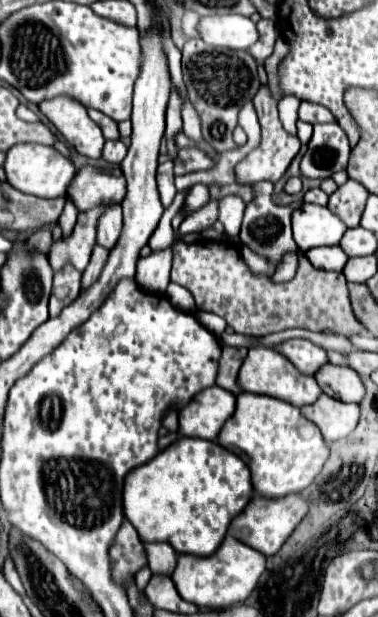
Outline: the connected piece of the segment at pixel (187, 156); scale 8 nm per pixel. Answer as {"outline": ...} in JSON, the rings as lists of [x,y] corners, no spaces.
{"outline":[[[188,147],[188,149],[180,149],[178,151],[178,159],[174,159],[174,175],[176,173],[192,173],[192,171],[206,171],[212,167],[210,157],[196,149],[196,147]]]}

